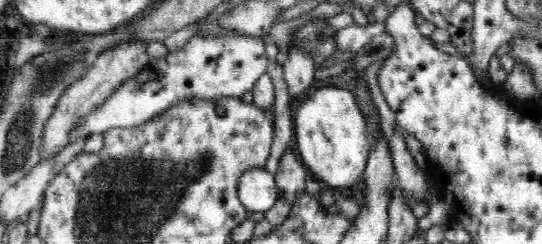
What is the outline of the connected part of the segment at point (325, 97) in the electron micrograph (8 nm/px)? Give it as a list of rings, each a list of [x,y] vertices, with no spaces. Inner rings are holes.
[[[334,86],[312,93],[297,109],[293,137],[297,155],[321,185],[349,187],[363,179],[370,155],[370,136],[351,91]]]

